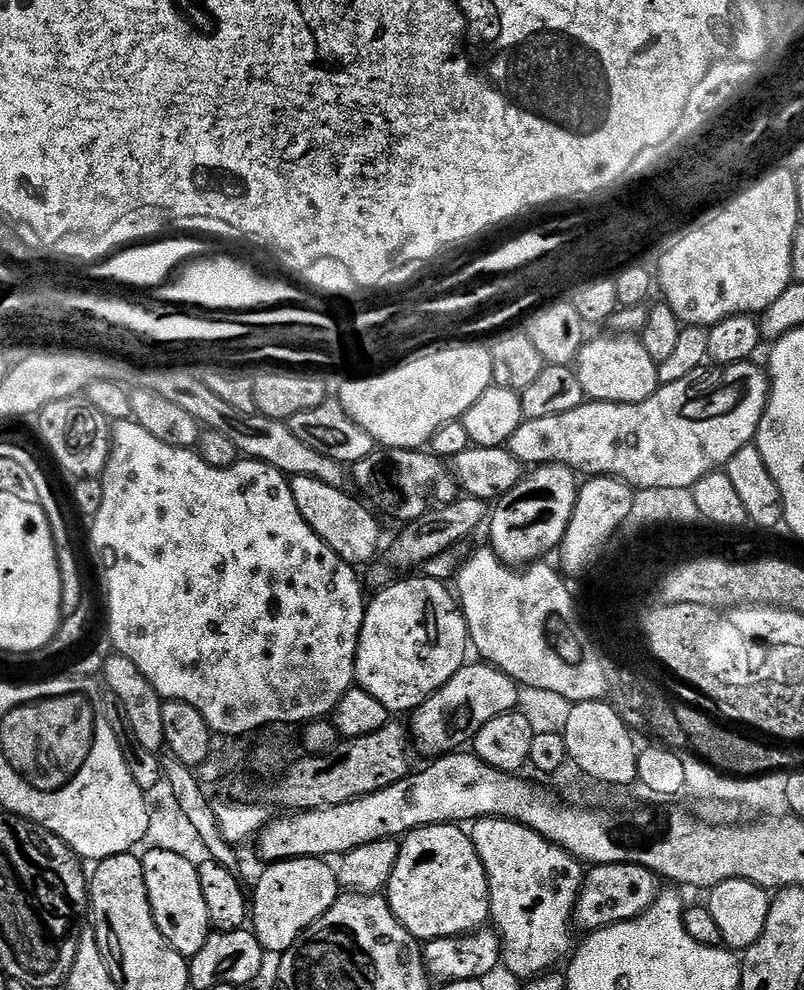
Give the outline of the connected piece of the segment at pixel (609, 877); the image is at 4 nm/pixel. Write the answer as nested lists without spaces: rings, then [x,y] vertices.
[[[601,864],[587,869],[584,887],[580,891],[578,916],[589,924],[589,929],[599,930],[610,924],[621,924],[657,903],[661,895],[661,877],[637,864]]]

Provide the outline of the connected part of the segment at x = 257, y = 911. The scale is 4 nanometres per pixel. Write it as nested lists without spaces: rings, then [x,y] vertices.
[[[298,857],[295,860],[269,863],[268,866],[272,872],[264,868],[268,876],[262,872],[259,873],[254,886],[260,889],[260,896],[254,892],[250,896],[250,928],[256,933],[265,953],[283,954],[293,948],[301,934],[314,922],[318,922],[318,918],[322,918],[322,914],[326,914],[326,910],[330,910],[330,906],[334,906],[334,902],[342,895],[342,887],[337,880],[337,869],[328,864],[330,864],[329,861],[324,858]]]

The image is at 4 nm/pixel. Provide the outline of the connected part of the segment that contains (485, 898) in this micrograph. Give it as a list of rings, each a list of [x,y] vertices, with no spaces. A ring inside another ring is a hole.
[[[441,824],[423,826],[407,832],[400,842],[399,856],[386,887],[386,899],[392,912],[400,924],[421,942],[475,933],[491,917],[489,882],[482,860],[477,855],[477,848],[470,840],[464,841],[462,846],[454,842],[452,830],[451,825]]]

